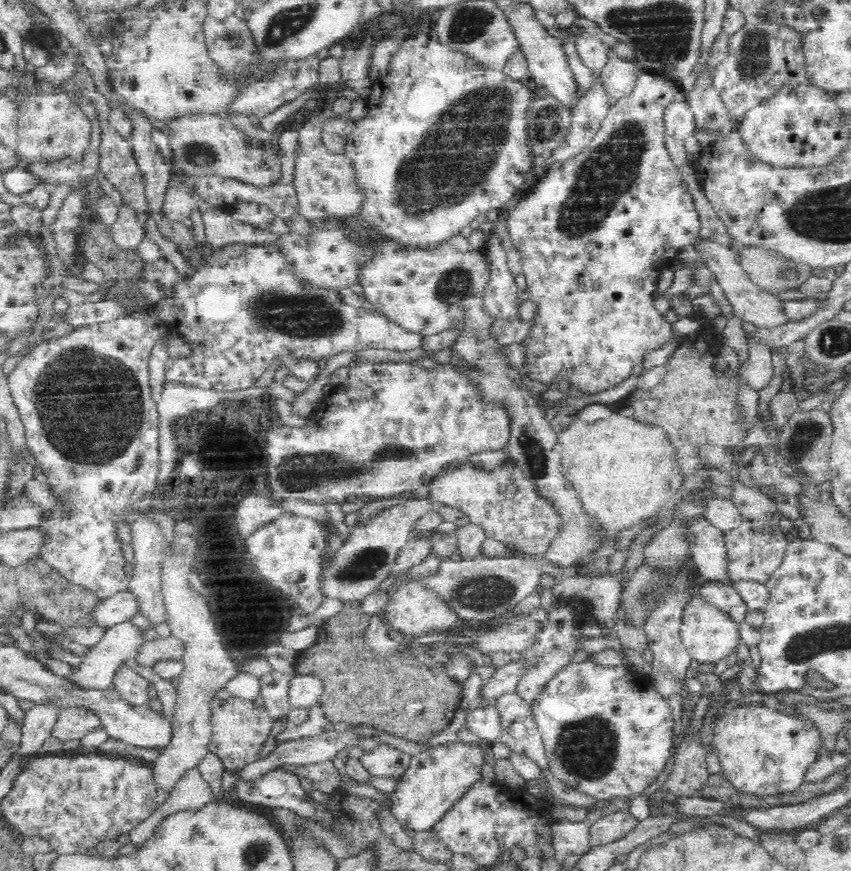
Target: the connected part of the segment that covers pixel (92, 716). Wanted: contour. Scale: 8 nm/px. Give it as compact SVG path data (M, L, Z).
M64 707L57 717L52 734L64 742L74 738L81 739L92 730L101 727L101 722L98 713L86 707Z

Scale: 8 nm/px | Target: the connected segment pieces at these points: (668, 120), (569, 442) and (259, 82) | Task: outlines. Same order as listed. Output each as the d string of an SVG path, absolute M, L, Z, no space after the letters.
M686 100L671 102L665 110L665 134L678 140L690 138L697 130L695 118Z
M618 413L592 423L576 416L564 432L557 434L554 452L560 455L560 468L564 478L572 484L584 510L596 518L609 535L628 530L634 524L638 525L655 517L685 482L684 475L678 470L676 448L670 444L666 432L662 428L642 424Z
M239 14L228 16L222 22L207 16L203 22L202 31L205 34L207 53L220 71L220 77L226 81L234 81L236 96L234 100L220 110L220 115L230 116L232 113L258 116L264 118L266 114L278 110L279 106L298 98L301 94L311 90L319 82L319 62L317 55L300 58L300 60L281 61L276 64L265 64L263 55L259 52L253 39L247 19Z

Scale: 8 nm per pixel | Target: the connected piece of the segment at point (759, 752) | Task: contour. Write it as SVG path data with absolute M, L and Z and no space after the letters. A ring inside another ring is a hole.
M760 698L747 699L744 705L731 709L722 717L716 716L714 722L714 734L712 743L716 753L720 757L720 773L728 780L732 787L740 792L748 792L754 796L776 796L794 792L804 782L804 776L811 764L818 760L818 750L824 747L820 730L814 726L814 722L808 719L804 708L799 709L798 718L766 708Z

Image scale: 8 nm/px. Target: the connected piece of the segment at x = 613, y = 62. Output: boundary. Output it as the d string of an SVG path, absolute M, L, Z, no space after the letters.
M613 48L608 53L608 62L600 71L599 80L604 85L608 98L622 98L633 91L639 70L632 61L621 60Z

